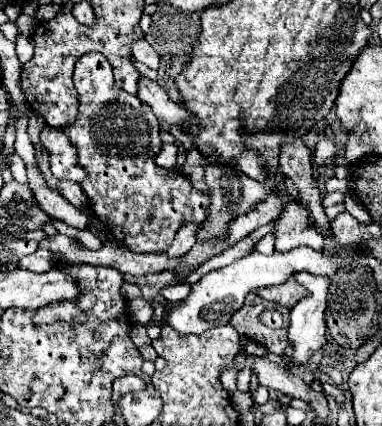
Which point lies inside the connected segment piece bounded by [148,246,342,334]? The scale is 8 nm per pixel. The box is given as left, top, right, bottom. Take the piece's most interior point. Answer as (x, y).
(219, 294)

